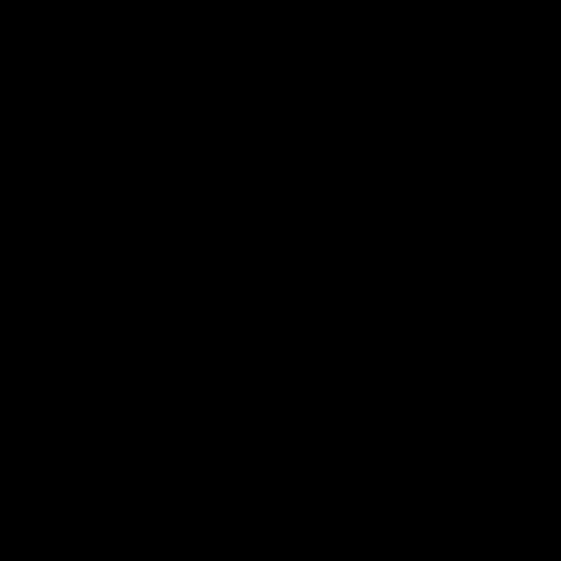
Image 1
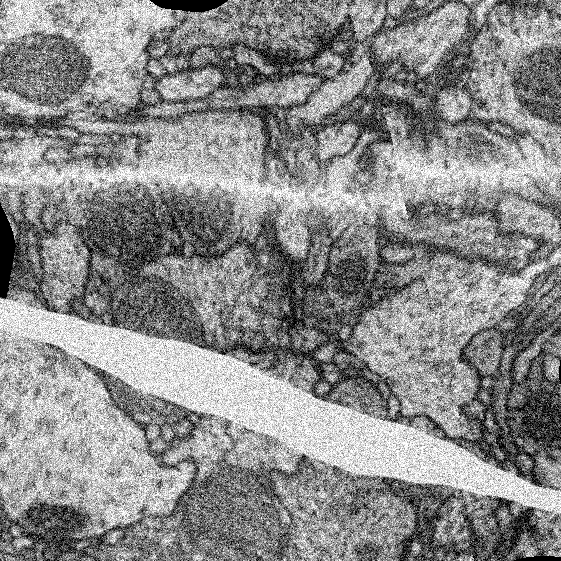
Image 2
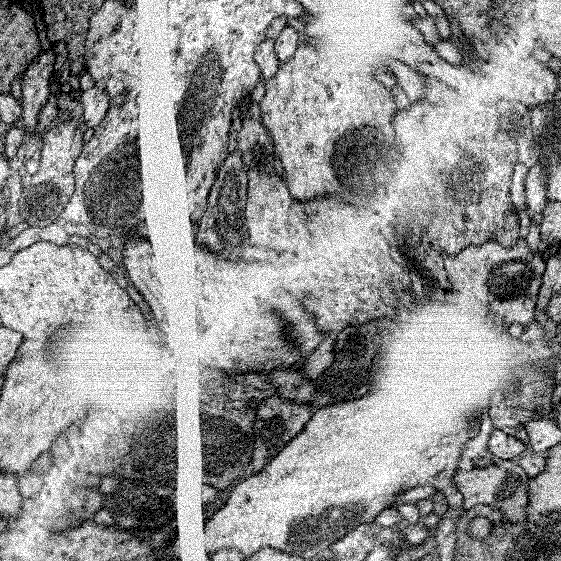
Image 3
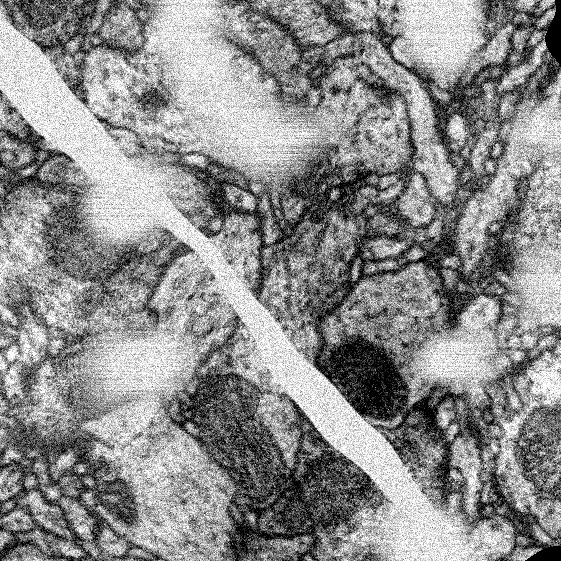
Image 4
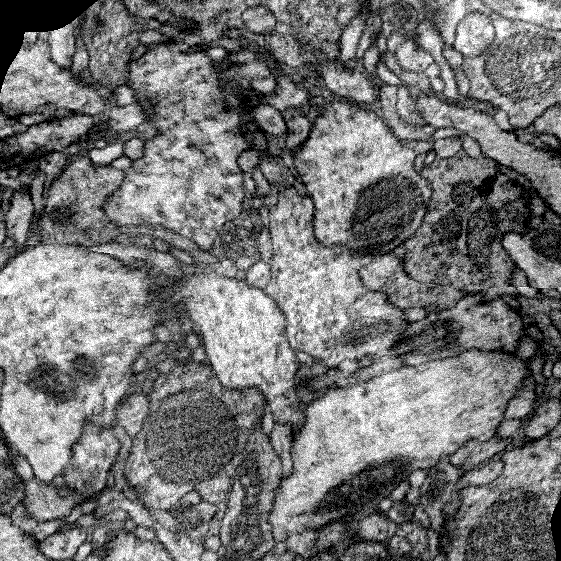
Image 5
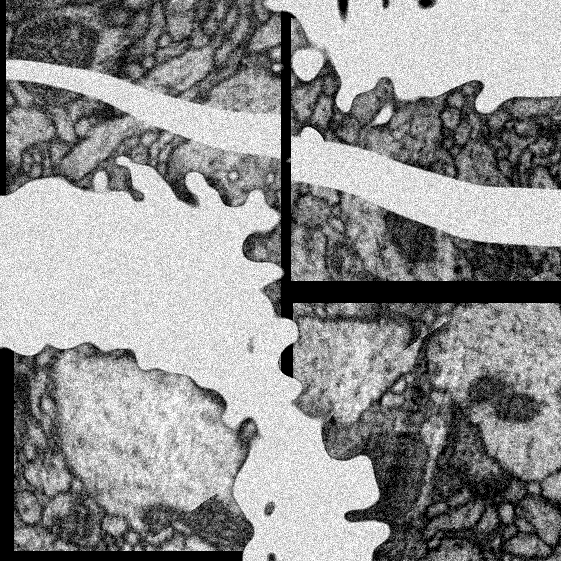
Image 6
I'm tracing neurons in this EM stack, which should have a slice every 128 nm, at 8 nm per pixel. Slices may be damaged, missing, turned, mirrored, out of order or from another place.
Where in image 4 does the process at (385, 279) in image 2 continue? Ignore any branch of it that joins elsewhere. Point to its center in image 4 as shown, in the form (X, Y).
(229, 19)

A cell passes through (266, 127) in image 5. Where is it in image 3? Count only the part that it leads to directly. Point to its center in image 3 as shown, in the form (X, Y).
(268, 65)

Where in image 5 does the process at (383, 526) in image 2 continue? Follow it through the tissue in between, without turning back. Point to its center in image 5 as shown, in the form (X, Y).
(195, 436)

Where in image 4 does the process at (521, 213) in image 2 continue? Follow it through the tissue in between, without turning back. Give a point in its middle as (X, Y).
(309, 22)

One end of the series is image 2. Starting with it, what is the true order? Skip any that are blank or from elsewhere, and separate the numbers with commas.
2, 4, 5, 6, 3

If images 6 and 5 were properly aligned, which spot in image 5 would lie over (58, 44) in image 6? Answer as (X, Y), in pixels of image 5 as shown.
(525, 56)

